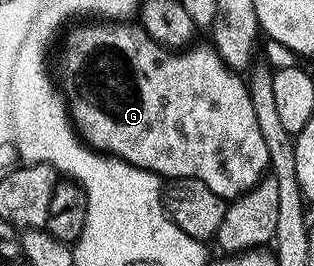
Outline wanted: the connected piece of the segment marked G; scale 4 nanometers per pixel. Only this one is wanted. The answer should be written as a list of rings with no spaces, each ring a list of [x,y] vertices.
[[[88,21],[85,23],[88,23],[85,27],[76,27],[69,33],[68,40],[64,43],[64,56],[60,59],[60,75],[64,78],[65,92],[63,91],[63,94],[66,96],[66,110],[75,124],[75,130],[85,143],[98,152],[114,155],[132,166],[152,171],[153,174],[168,181],[173,179],[202,181],[210,185],[210,189],[214,189],[214,193],[218,193],[226,201],[238,198],[243,191],[248,191],[257,181],[265,178],[269,170],[268,151],[265,142],[262,141],[261,130],[258,129],[248,84],[237,72],[231,71],[221,61],[211,46],[169,50],[157,44],[141,26],[132,21]]]

